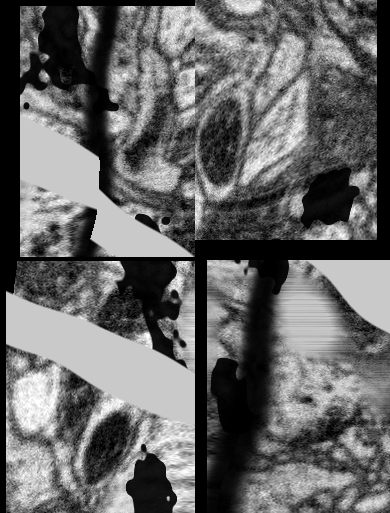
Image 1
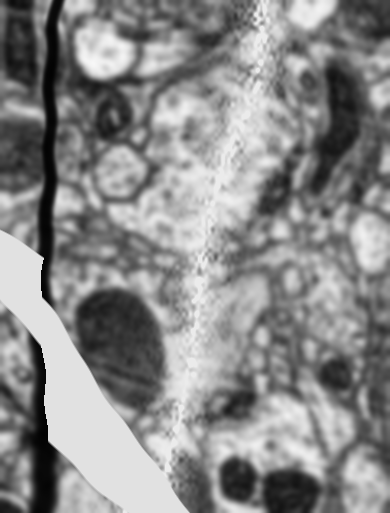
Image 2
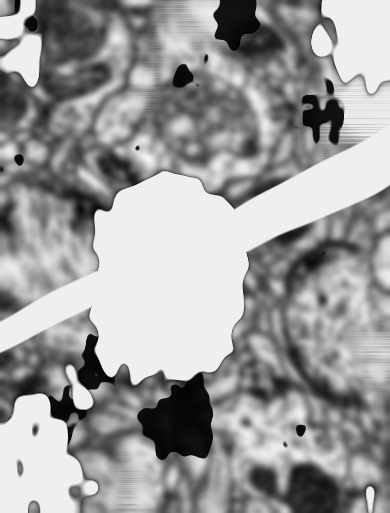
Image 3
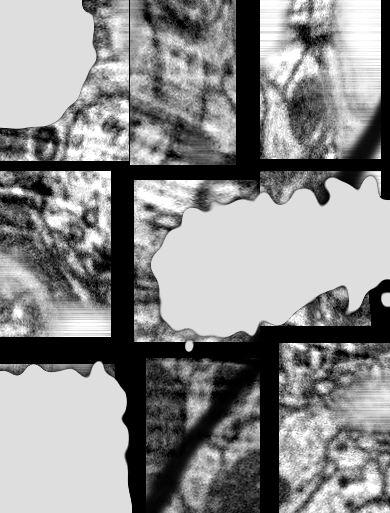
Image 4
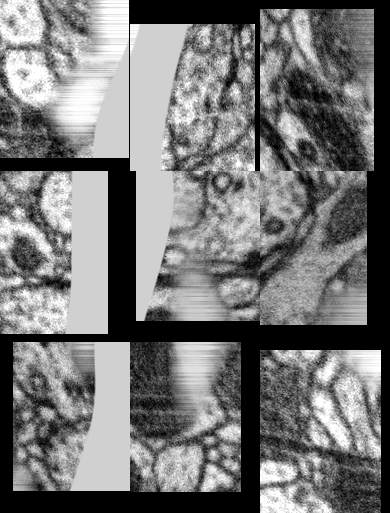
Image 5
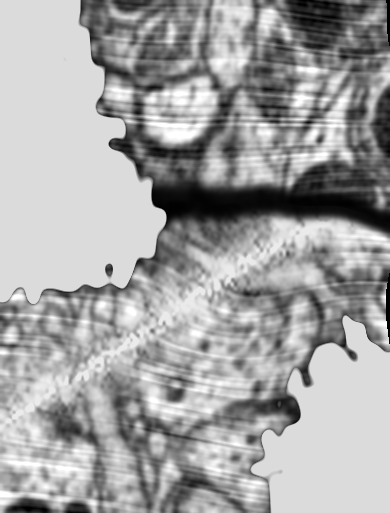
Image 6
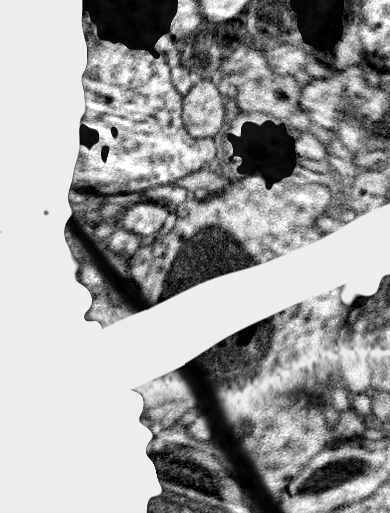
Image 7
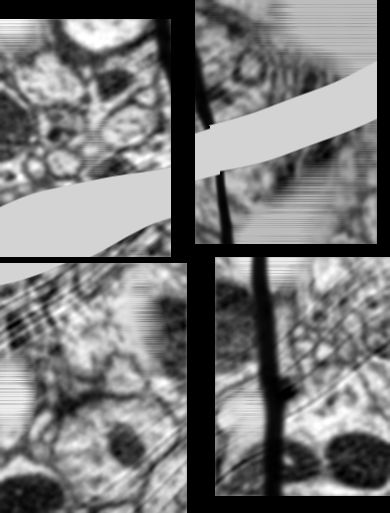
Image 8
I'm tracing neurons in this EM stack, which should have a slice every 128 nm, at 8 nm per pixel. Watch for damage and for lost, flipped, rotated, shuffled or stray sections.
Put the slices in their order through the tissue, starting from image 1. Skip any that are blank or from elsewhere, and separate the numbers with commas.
1, 4, 5, 7, 2, 8, 6, 3

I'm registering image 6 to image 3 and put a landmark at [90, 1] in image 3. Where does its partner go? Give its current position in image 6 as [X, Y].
[213, 118]

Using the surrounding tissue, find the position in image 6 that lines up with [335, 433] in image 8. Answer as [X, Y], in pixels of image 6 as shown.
[41, 495]

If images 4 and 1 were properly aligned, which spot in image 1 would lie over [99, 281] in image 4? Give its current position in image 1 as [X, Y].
[370, 39]

